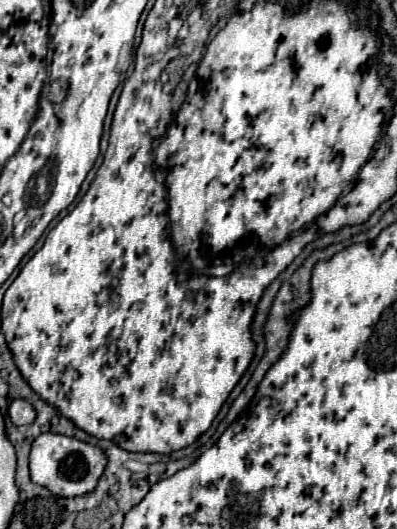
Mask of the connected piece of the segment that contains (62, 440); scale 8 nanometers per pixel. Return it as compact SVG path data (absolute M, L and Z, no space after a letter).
M42 433L32 443L30 477L36 485L46 487L50 493L58 497L76 497L94 491L98 477L104 473L104 467L106 467L106 455L102 453L102 449L78 441L74 437Z

